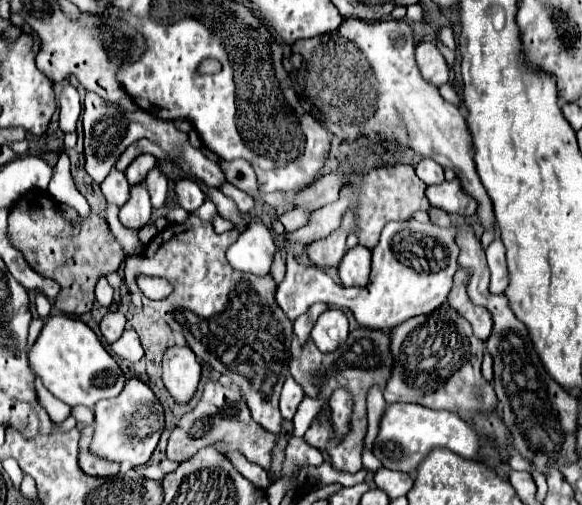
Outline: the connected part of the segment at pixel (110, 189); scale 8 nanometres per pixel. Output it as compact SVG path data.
M113 168L111 174L101 184L101 192L105 194L105 198L117 206L123 206L129 200L129 190L131 190L131 186L129 186L125 174L117 168Z

